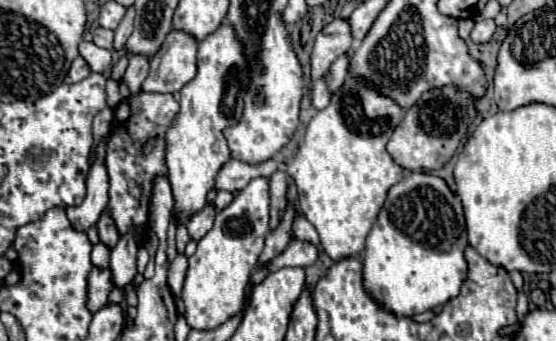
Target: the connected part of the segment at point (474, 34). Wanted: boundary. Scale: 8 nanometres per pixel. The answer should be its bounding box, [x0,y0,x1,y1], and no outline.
[471,19,495,43]

